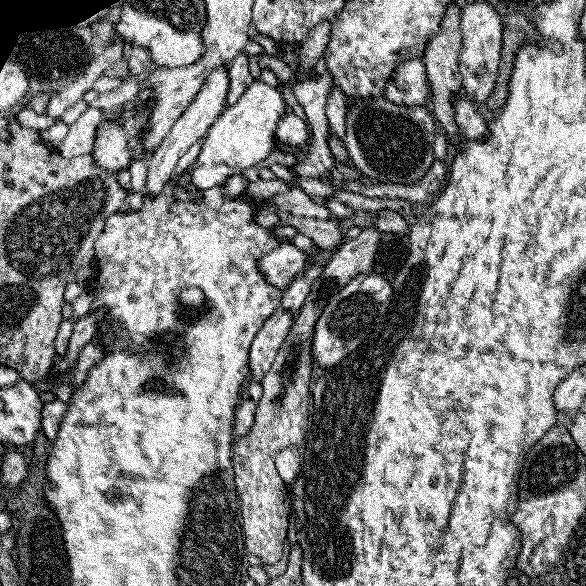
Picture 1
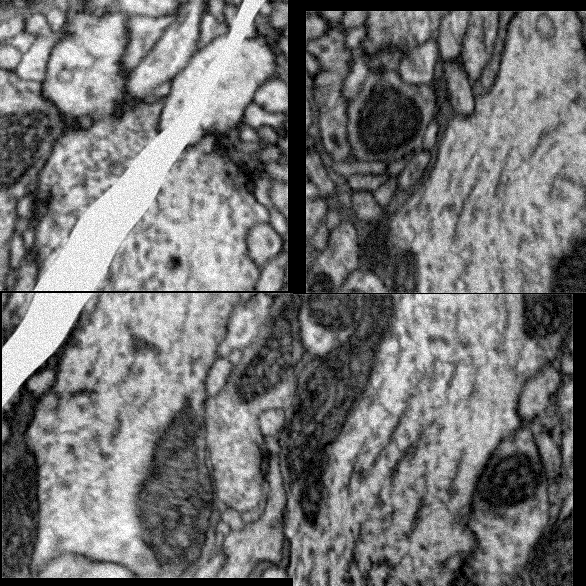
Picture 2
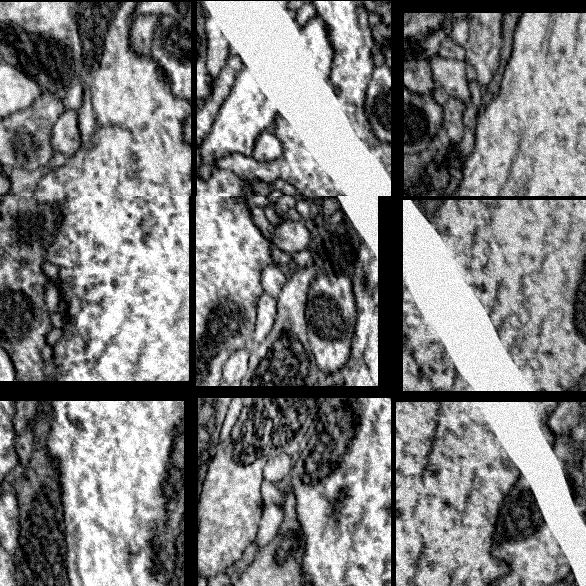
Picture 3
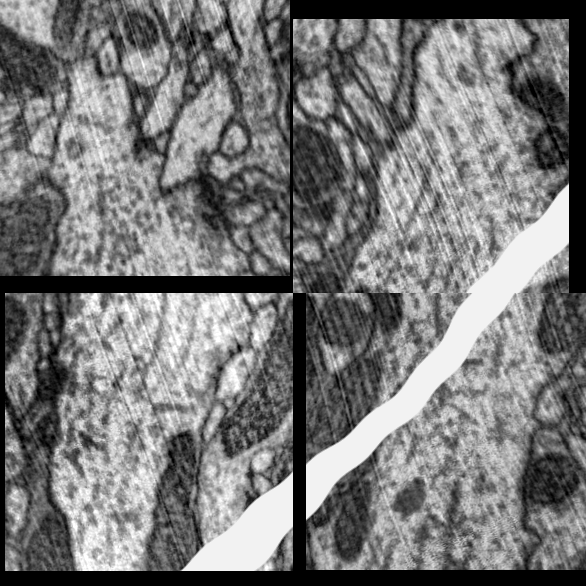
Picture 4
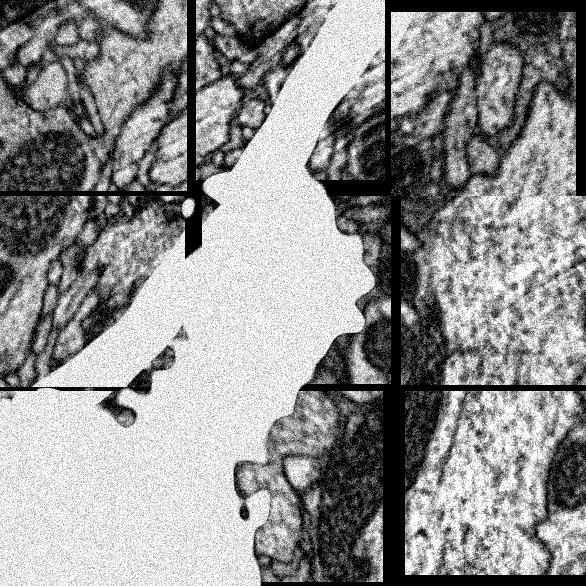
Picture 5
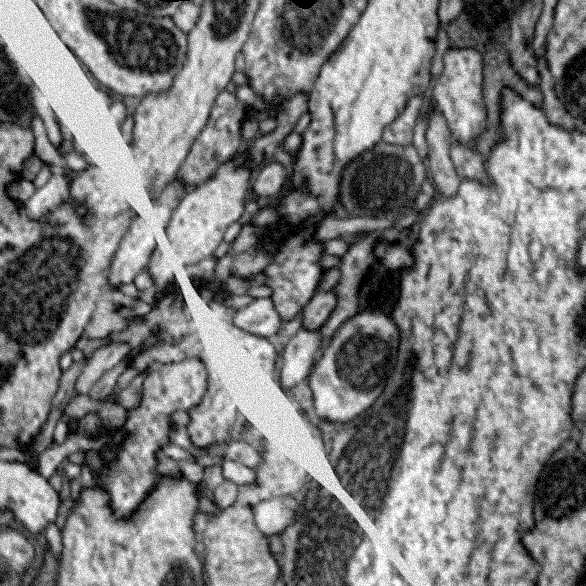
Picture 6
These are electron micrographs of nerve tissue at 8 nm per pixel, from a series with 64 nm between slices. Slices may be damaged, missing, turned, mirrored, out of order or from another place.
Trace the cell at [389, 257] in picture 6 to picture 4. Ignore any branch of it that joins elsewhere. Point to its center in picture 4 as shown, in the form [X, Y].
[308, 252]

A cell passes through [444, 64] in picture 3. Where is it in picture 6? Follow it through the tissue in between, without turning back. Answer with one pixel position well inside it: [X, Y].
[468, 164]

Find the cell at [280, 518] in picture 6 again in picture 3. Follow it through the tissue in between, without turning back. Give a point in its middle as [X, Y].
[279, 468]

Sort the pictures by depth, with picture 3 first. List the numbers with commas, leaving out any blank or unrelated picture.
3, 4, 2, 1, 5, 6

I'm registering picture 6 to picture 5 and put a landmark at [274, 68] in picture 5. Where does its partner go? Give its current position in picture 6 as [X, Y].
[294, 130]

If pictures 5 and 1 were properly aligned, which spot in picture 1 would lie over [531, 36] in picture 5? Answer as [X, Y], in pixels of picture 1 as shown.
[511, 7]

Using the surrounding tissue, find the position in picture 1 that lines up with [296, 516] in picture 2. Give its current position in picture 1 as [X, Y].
[330, 561]

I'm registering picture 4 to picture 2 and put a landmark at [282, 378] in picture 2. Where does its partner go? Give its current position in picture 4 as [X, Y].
[274, 419]

